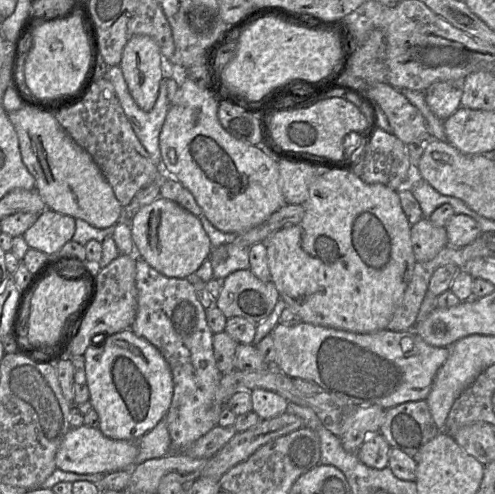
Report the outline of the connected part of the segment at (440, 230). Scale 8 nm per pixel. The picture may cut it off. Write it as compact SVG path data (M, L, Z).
M425 217L411 226L410 234L413 252L418 262L429 261L444 247L450 246L445 227L435 226Z

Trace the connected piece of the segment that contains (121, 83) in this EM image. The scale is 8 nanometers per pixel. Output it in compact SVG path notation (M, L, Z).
M170 60L166 61L163 78L160 81L158 98L153 109L149 112L140 109L133 100L120 66L109 67L105 76L113 84L118 100L134 133L150 155L151 160L160 168L162 168L162 158L159 136L169 109L166 81L172 78L172 72L169 69L173 68L174 65L171 64Z

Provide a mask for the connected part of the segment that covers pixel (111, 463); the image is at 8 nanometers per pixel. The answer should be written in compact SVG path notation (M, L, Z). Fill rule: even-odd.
M82 425L67 432L55 455L55 464L62 471L76 474L108 474L130 470L135 465L138 453L135 442L113 440L106 437L99 428Z

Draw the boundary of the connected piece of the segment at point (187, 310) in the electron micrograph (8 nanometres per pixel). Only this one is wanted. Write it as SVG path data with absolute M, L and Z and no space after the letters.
M136 256L136 287L138 308L131 330L154 345L170 366L174 392L165 420L172 449L186 449L218 425L223 407L215 401L222 373L218 370L213 350L214 333L208 326L205 308L199 301L191 280L166 277Z

